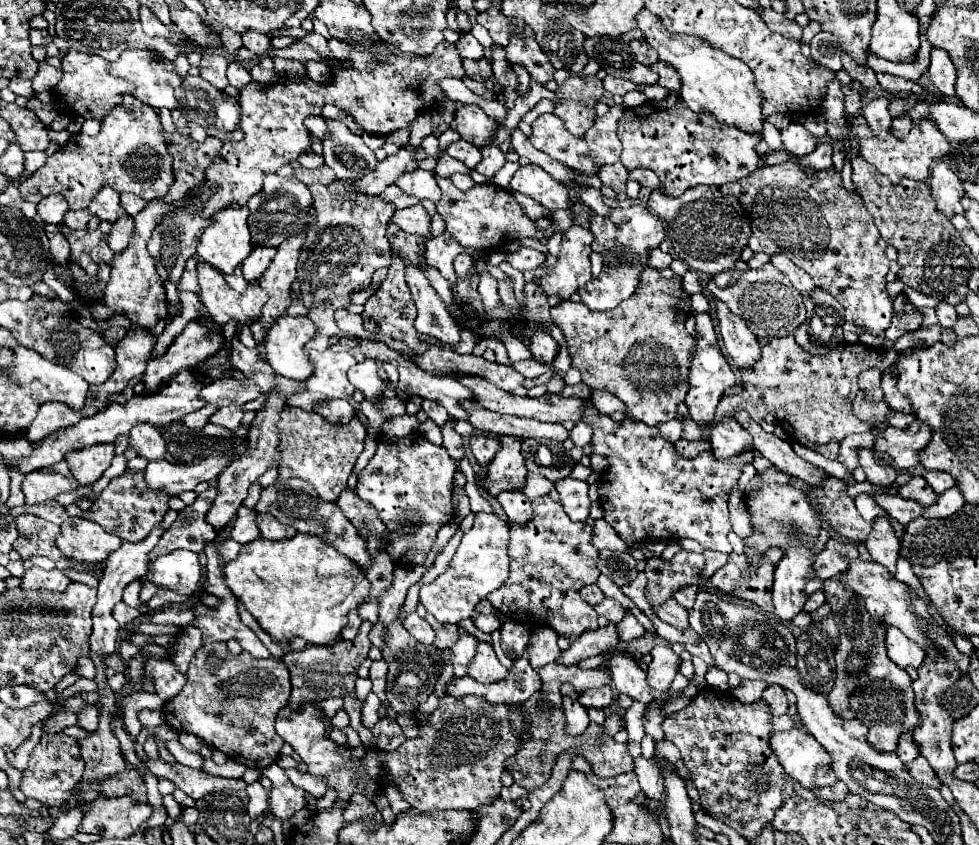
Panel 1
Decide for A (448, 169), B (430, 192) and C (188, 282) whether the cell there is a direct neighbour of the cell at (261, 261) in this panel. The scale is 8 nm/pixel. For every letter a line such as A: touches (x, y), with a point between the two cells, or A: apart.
A: apart
B: apart
C: apart

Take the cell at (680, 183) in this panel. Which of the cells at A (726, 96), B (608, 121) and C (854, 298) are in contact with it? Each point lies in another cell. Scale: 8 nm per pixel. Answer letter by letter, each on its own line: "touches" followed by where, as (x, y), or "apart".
A: touches (714, 116)
B: touches (618, 136)
C: touches (741, 177)

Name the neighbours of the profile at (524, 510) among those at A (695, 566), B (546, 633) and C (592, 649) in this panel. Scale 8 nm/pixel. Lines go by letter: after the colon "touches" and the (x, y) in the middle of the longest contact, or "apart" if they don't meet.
A: apart
B: apart
C: apart

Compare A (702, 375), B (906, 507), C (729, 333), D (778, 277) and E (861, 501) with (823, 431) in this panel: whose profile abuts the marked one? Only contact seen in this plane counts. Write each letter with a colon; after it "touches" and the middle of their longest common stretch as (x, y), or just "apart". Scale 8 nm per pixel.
A: touches (709, 421)
B: apart
C: touches (756, 358)
D: touches (775, 335)
E: apart

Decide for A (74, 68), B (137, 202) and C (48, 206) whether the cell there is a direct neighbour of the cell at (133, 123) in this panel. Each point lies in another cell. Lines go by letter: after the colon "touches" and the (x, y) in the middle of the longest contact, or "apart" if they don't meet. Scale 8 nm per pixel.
A: touches (115, 105)
B: touches (135, 194)
C: touches (60, 195)

